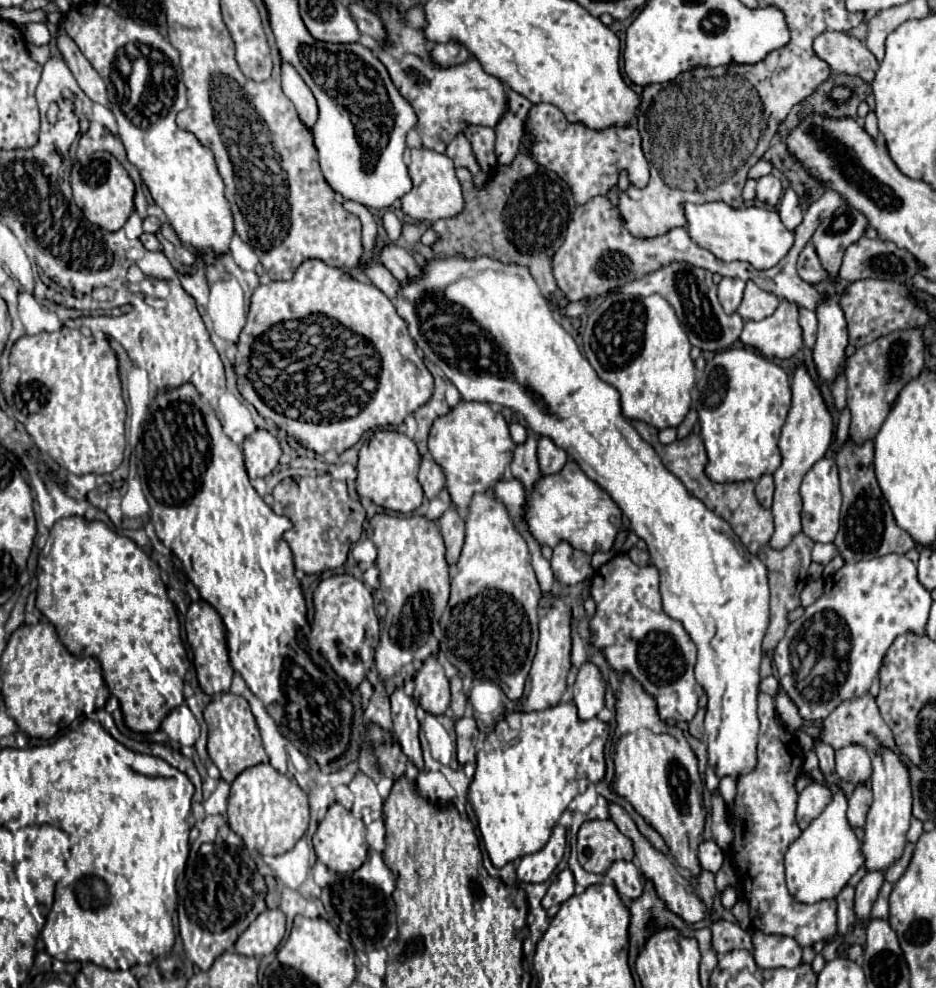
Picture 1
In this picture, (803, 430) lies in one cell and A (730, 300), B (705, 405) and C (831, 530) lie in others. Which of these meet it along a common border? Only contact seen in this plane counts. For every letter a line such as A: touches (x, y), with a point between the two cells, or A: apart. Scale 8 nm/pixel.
A: apart
B: touches (783, 424)
C: touches (800, 487)

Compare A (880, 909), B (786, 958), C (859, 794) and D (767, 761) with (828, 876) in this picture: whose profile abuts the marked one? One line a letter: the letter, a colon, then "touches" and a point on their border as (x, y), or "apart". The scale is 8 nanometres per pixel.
A: apart
B: apart
C: touches (847, 818)
D: touches (785, 877)

